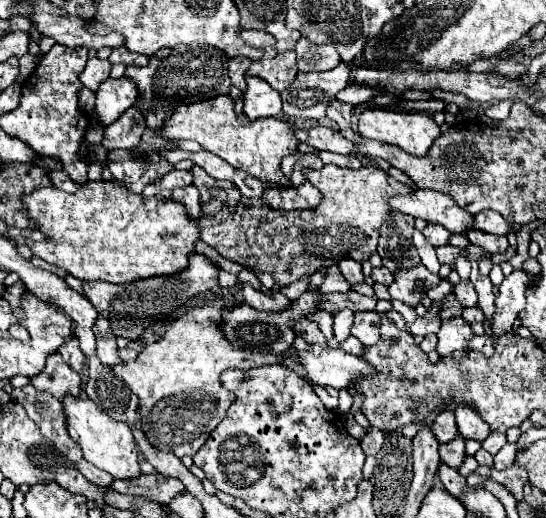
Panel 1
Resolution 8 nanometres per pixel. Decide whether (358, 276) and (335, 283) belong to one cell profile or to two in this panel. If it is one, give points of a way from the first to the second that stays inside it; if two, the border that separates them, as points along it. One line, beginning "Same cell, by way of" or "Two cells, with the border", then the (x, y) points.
Two cells, with the border (338, 264), (338, 267), (344, 274), (345, 280), (348, 280), (348, 283), (351, 286)

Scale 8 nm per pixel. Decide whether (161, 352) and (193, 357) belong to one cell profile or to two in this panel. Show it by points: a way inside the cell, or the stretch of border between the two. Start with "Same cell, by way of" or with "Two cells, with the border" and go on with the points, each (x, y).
Same cell, by way of (177, 350)

